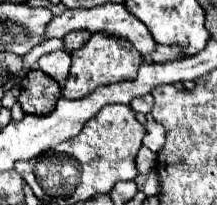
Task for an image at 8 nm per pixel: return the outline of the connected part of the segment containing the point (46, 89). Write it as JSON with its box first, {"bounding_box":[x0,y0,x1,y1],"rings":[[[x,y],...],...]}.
{"bounding_box":[19,70,61,116],"rings":[[[29,70],[25,74],[27,82],[21,82],[19,102],[27,114],[45,116],[53,112],[57,100],[61,98],[61,86],[41,70]]]}

